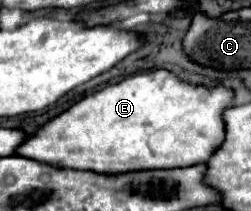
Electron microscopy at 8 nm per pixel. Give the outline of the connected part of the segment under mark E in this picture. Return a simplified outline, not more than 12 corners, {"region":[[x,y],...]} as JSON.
{"region":[[146,71],[16,155],[122,175],[206,163],[232,91]]}

